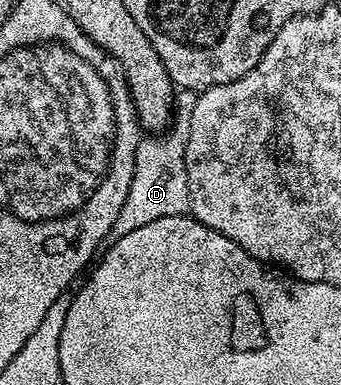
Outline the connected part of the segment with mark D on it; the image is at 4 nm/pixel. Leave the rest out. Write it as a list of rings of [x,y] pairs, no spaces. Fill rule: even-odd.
[[[185,90],[179,91],[174,106],[174,119],[165,134],[143,139],[136,150],[132,186],[128,190],[128,198],[124,198],[124,206],[114,222],[113,231],[118,236],[128,234],[128,230],[136,230],[136,226],[148,226],[148,222],[156,222],[156,218],[172,218],[185,216],[190,210],[188,194],[188,170],[186,169],[186,147],[188,146],[188,130],[192,106],[196,106],[196,95]]]

